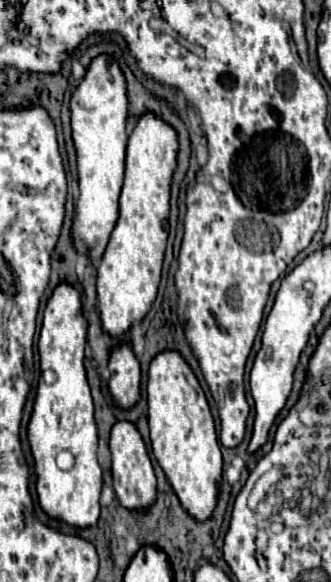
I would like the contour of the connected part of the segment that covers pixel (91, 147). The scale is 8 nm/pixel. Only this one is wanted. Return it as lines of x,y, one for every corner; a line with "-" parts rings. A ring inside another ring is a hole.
107,54
95,56
71,98
71,128
79,172
79,202
77,216
73,218
73,236
85,240
87,254
95,262
101,258
119,218
119,194
127,148
127,106
127,82
117,60

